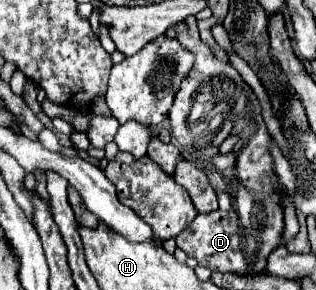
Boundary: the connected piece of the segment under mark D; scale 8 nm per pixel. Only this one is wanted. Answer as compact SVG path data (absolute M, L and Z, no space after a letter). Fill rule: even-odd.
M190 16L185 21L190 30L180 34L178 40L188 50L196 52L196 64L176 94L168 118L174 144L182 158L206 172L214 192L218 194L220 206L210 214L198 214L192 224L180 232L176 244L188 256L196 258L200 266L210 270L240 274L264 272L264 258L280 246L284 220L280 196L276 192L278 178L268 152L270 138L260 114L260 104L252 88L242 80L232 64L216 60L212 50L200 40L196 18ZM246 194L250 200L244 200ZM240 204L250 204L244 212L248 214L248 220L240 218Z

